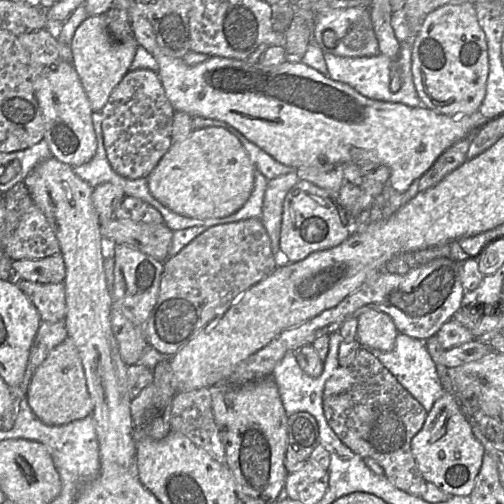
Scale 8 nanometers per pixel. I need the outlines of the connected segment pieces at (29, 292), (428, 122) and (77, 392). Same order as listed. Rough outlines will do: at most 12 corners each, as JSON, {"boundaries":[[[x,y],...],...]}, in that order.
{"boundaries":[[[13,281],[42,321],[66,317],[64,283]],[[137,43],[174,111],[275,160],[383,164],[404,192],[477,130],[370,99],[300,61],[264,66]],[[69,337],[36,369],[26,398],[46,425],[92,415]]]}

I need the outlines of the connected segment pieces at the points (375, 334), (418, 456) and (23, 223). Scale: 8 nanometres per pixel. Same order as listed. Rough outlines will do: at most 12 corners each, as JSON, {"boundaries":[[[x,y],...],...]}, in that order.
{"boundaries":[[[377,309],[358,316],[357,340],[368,349],[391,351],[399,334]],[[436,335],[425,344],[444,392],[411,450],[426,482],[469,496],[486,451],[443,365]],[[34,203],[3,251],[12,261],[61,252]]]}

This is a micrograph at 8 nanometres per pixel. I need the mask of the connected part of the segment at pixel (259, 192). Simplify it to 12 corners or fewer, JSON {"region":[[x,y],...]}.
{"region":[[255,170],[254,187],[246,203],[223,218],[204,219],[215,226],[261,218],[268,179]]}

